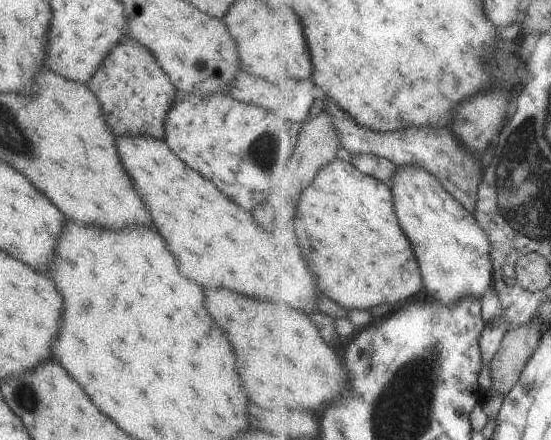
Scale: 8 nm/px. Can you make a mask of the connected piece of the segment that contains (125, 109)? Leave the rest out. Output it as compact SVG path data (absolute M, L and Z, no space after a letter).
M126 35L109 51L86 85L97 95L103 116L114 135L150 136L164 140L168 109L178 90L162 71L154 54Z

